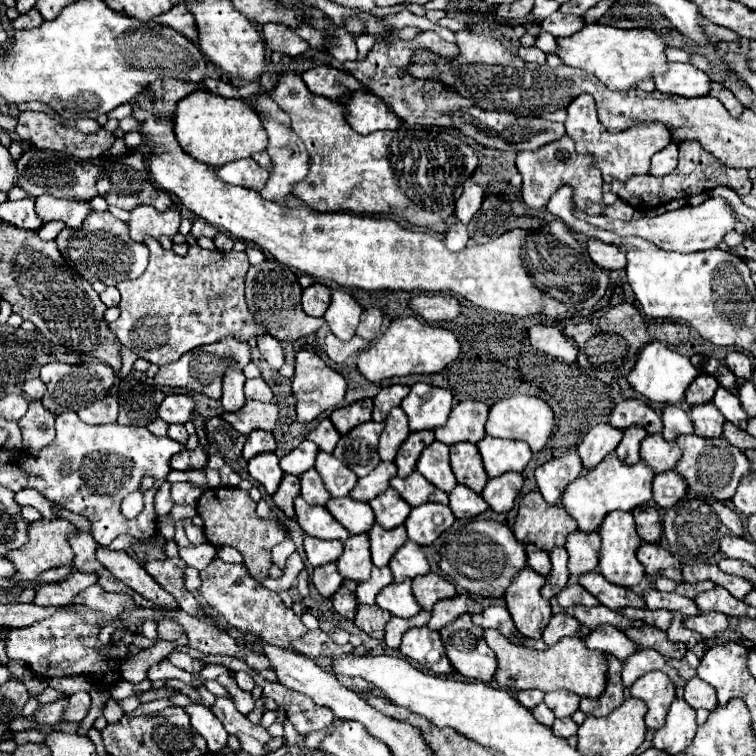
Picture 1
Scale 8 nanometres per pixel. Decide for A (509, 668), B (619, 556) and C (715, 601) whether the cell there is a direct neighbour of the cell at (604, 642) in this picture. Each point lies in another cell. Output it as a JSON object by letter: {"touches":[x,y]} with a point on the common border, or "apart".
{"A":{"touches":[592,649]},"B":"apart","C":"apart"}

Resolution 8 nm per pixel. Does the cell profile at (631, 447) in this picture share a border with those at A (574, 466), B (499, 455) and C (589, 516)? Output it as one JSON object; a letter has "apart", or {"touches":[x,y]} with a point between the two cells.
{"A":"apart","B":"apart","C":{"touches":[623,462]}}

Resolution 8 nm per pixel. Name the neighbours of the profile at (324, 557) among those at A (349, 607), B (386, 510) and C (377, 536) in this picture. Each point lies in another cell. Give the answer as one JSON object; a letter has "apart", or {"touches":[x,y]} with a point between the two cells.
{"A":"apart","B":"apart","C":"apart"}

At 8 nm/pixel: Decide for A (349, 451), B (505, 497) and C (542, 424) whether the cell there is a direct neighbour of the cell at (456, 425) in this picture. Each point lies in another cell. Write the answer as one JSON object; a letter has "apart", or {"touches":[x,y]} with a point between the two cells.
{"A":"apart","B":"apart","C":{"touches":[486,421]}}

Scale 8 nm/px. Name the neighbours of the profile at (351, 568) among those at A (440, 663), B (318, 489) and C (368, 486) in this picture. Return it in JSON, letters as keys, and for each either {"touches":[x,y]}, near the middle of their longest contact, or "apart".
{"A":"apart","B":"apart","C":"apart"}

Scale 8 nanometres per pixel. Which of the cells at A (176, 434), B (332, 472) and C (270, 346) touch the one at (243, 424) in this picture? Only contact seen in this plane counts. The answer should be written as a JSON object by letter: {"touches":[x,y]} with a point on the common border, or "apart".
{"A":"apart","B":"apart","C":"apart"}

